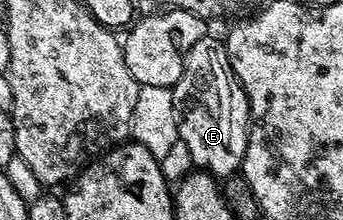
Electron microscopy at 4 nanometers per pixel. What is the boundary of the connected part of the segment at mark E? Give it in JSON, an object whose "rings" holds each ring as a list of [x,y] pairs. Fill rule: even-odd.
{"rings":[[[204,37],[189,49],[185,57],[185,65],[181,77],[170,88],[173,99],[173,109],[178,119],[179,140],[187,146],[187,155],[195,162],[198,170],[208,175],[226,177],[236,174],[243,166],[245,149],[247,148],[247,128],[251,125],[251,106],[247,100],[245,89],[239,83],[238,77],[229,65],[227,49],[222,38]]]}

